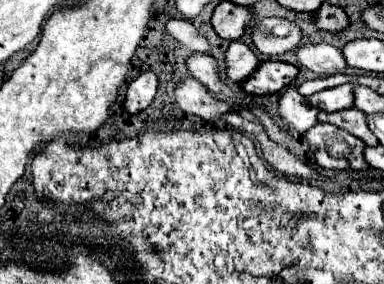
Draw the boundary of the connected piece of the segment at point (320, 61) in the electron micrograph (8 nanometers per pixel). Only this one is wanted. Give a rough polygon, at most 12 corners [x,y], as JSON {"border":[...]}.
{"border":[[324,42],[298,48],[296,58],[320,76],[346,68],[344,56]]}

